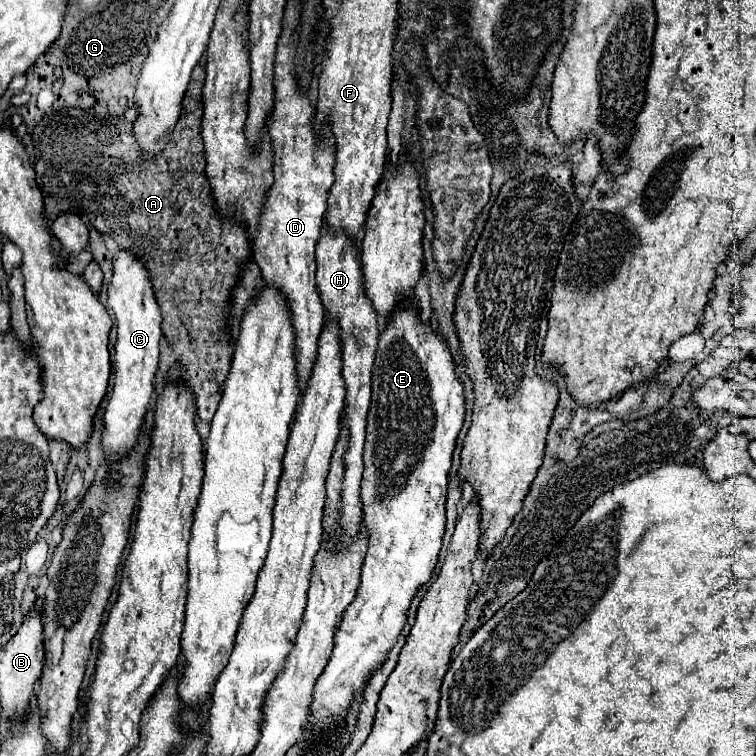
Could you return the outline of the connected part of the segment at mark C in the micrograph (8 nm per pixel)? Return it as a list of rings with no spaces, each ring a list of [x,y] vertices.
[[[118,248],[118,252],[112,258],[112,280],[108,284],[108,304],[116,316],[118,338],[116,338],[116,358],[114,358],[114,388],[104,414],[106,430],[102,432],[102,446],[106,450],[106,458],[116,462],[120,456],[128,454],[130,448],[136,444],[140,436],[140,426],[144,422],[142,418],[150,410],[150,400],[154,396],[152,384],[158,370],[158,354],[160,354],[160,338],[162,338],[160,308],[154,296],[154,288],[150,284],[150,272],[146,272],[146,266],[142,264],[142,260],[138,260],[138,256],[134,256],[134,252],[126,252],[124,248]]]

